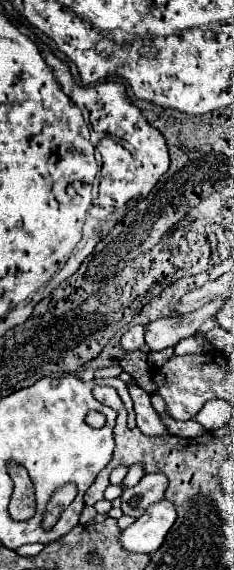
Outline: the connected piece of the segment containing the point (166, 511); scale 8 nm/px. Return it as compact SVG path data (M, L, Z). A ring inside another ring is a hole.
M167 498L155 502L151 508L147 508L147 512L139 520L135 520L133 526L123 530L121 534L123 548L131 552L147 552L147 554L155 552L163 544L175 518L177 518L177 510L173 502L169 502Z

